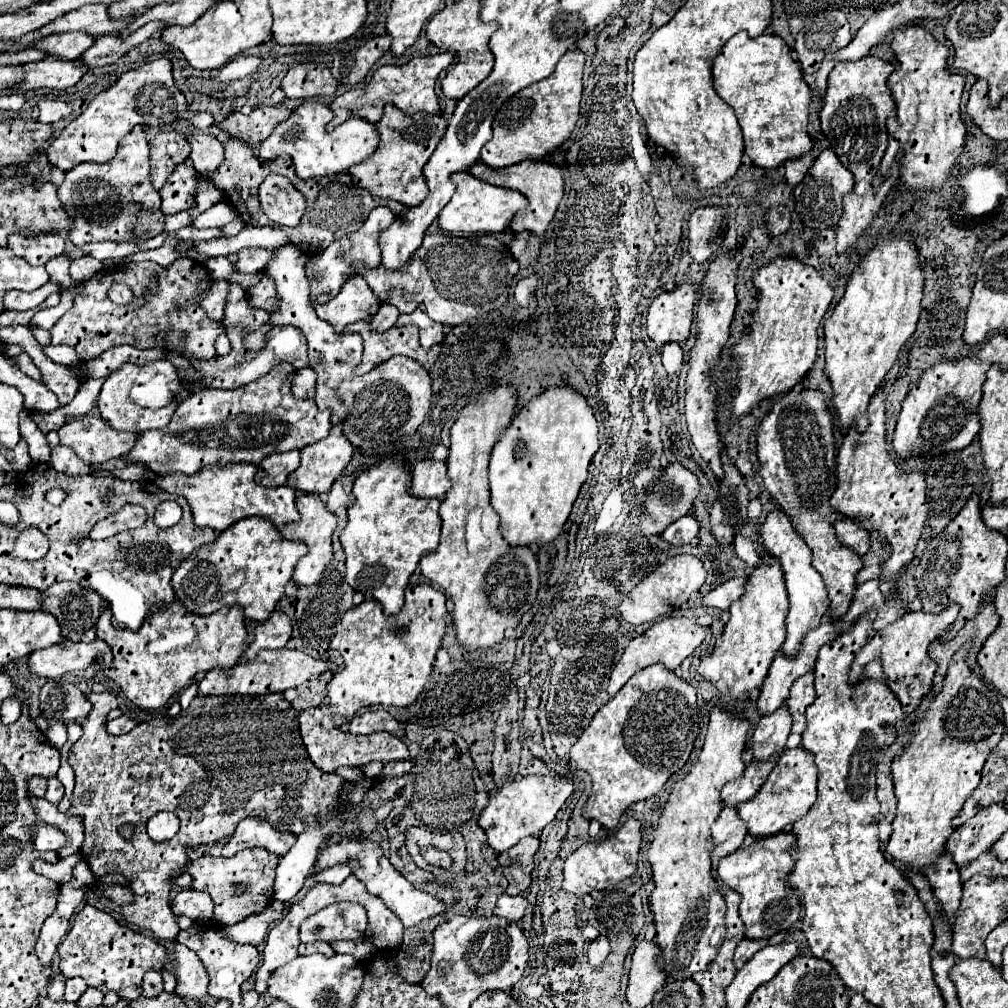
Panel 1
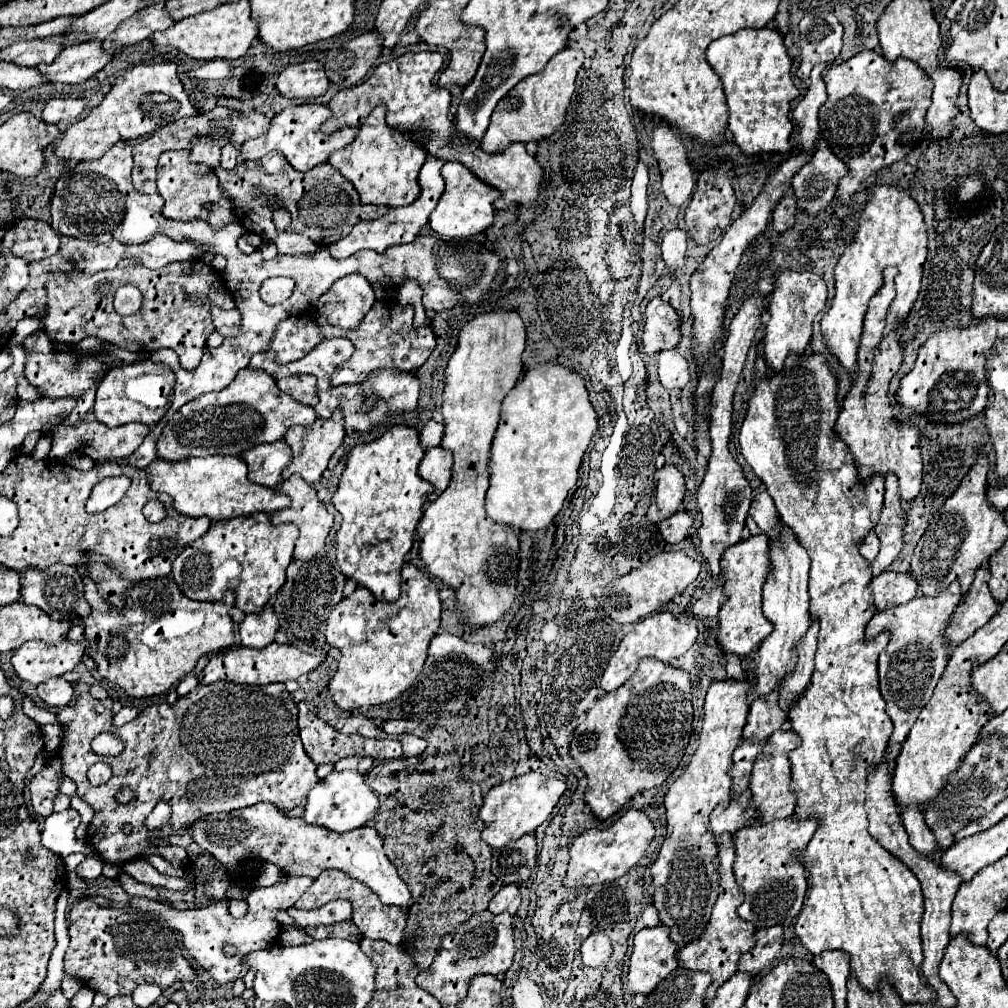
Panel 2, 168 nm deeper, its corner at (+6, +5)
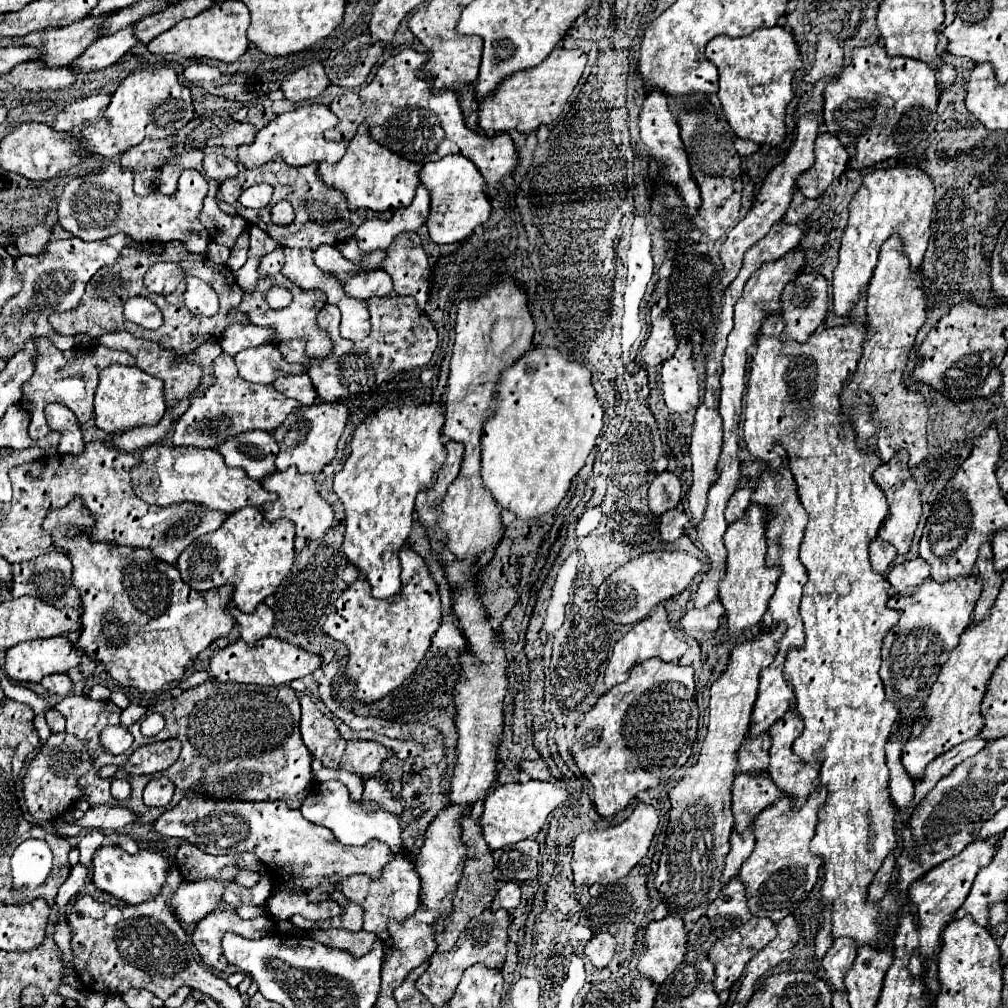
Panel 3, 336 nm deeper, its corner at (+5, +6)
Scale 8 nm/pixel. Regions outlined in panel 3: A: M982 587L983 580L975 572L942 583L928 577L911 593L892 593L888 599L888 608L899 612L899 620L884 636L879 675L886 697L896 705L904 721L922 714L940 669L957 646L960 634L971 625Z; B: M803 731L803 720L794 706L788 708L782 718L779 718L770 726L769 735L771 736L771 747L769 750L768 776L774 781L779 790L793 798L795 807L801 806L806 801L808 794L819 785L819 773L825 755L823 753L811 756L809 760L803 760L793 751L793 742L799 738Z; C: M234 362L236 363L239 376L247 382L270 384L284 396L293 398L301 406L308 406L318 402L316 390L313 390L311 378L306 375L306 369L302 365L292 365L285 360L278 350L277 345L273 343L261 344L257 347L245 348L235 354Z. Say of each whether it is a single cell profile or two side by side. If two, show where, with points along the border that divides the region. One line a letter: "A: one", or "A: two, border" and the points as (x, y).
A: one
B: one
C: two, border (305, 373), (279, 375), (270, 382)

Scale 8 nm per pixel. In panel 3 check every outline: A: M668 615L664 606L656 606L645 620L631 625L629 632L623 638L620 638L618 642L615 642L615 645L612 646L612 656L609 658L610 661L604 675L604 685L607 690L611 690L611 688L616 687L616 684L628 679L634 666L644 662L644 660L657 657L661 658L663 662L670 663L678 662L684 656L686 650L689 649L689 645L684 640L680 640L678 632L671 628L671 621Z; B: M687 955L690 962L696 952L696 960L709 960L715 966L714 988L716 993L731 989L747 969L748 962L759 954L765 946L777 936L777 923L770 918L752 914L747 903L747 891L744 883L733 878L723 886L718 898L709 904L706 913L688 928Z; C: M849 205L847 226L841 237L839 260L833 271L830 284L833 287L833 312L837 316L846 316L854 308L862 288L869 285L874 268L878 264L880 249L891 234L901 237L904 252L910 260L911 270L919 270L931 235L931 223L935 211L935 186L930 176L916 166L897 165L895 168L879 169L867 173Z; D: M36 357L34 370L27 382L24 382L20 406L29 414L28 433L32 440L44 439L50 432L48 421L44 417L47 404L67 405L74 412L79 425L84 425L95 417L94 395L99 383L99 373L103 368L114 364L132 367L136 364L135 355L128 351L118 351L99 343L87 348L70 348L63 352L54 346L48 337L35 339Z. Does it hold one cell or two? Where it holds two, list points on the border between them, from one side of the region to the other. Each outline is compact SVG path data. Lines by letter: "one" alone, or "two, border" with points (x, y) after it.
A: one
B: one
C: one
D: one

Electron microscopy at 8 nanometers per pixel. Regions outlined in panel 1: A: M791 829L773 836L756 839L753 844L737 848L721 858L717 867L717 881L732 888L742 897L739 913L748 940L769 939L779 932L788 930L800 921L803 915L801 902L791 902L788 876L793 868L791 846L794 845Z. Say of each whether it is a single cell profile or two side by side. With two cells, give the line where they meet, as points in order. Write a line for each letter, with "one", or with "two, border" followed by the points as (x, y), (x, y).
A: one

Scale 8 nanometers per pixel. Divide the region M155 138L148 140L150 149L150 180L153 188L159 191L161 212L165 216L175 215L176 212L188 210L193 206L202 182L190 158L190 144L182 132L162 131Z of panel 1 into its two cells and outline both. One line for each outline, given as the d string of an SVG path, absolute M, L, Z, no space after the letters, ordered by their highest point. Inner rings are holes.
M162 131L148 140L150 149L150 180L155 190L167 182L177 164L190 158L190 144L182 132Z
M191 158L177 164L167 182L158 190L162 201L160 206L162 214L175 215L176 212L191 208L202 179L193 167Z

